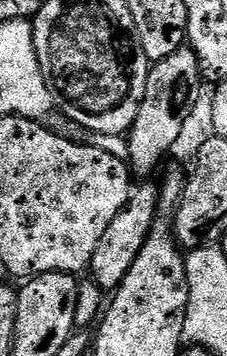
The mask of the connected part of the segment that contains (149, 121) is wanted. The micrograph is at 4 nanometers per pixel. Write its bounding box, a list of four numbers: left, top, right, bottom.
[126,48,205,175]

